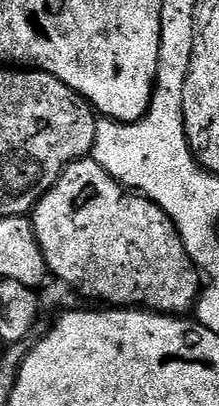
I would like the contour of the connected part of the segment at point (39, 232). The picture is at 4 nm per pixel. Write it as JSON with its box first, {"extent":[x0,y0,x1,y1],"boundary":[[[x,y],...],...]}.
{"extent":[29,157,201,317],"boundary":[[[94,157],[67,166],[29,218],[48,272],[71,286],[76,296],[100,299],[100,304],[115,309],[146,309],[180,317],[194,308],[201,290],[201,272],[189,257],[173,221],[152,199],[117,182]]]}

